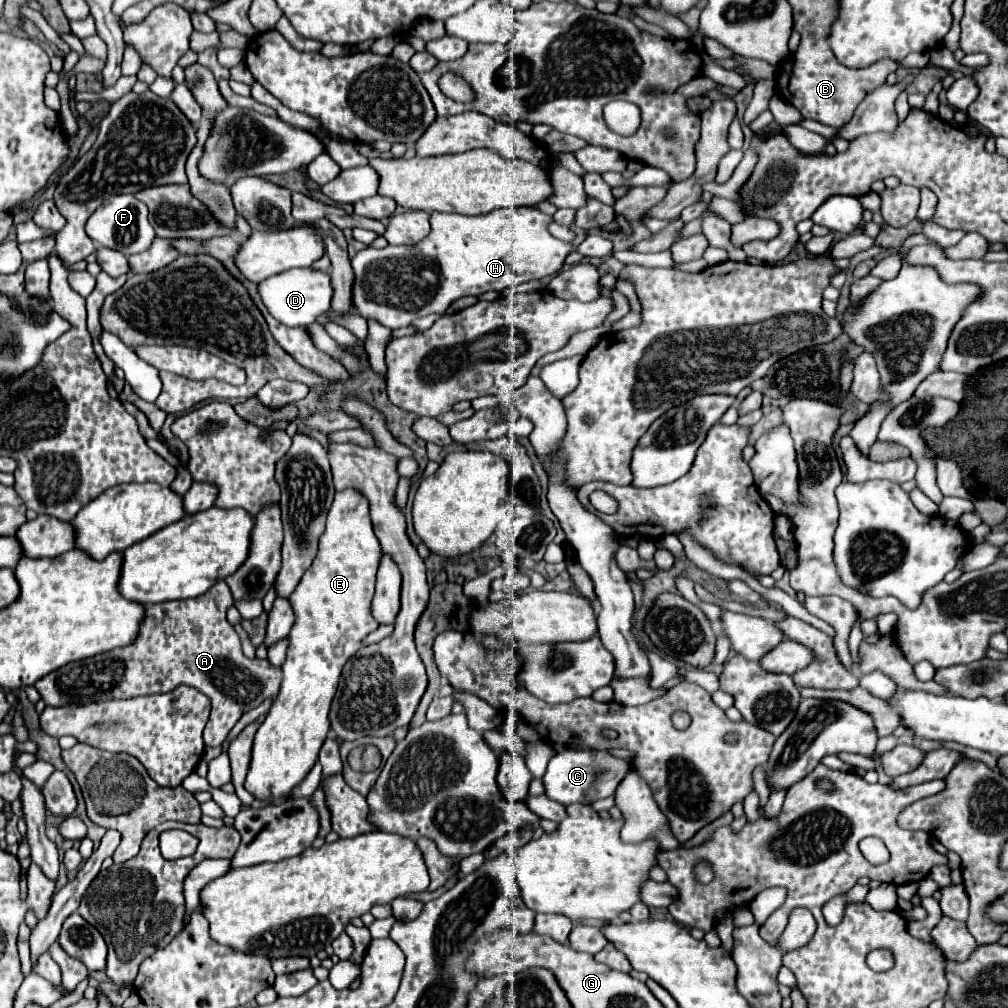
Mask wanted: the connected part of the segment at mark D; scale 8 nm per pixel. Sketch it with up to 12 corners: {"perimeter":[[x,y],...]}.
{"perimeter":[[289,269],[259,283],[269,313],[311,325],[331,309],[331,275]]}

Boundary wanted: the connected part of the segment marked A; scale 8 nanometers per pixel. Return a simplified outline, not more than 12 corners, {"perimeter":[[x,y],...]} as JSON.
{"perimeter":[[225,581],[147,607],[137,641],[35,683],[51,707],[197,687],[221,747],[275,697]]}

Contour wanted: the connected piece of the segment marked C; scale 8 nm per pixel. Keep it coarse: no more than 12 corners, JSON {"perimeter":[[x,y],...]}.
{"perimeter":[[561,751],[543,775],[561,805],[615,793],[627,761],[607,751]]}

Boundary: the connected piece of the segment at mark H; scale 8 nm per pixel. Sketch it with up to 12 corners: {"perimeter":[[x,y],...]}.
{"perimeter":[[537,207],[431,211],[413,247],[365,247],[353,305],[389,329],[561,271]]}

